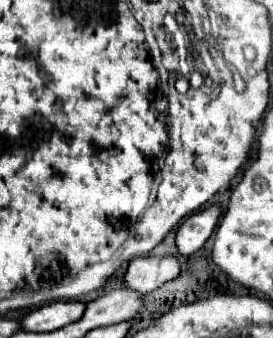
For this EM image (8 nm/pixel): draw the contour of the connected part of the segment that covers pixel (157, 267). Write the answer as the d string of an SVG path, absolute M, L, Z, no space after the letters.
M175 255L163 257L137 257L129 263L125 273L127 287L139 291L141 295L151 293L153 289L161 287L165 281L171 281L179 275L181 263Z

